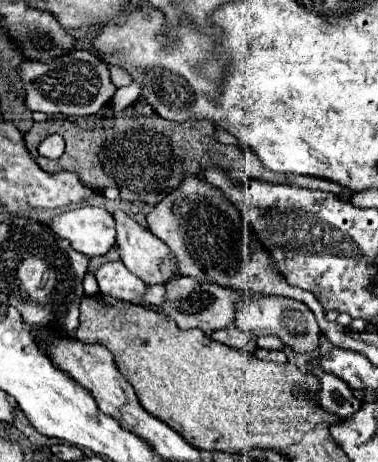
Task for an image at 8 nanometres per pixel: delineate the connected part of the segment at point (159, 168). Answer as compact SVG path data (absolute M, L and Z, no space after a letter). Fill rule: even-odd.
M139 96L131 106L115 112L115 104L105 104L93 116L63 116L53 114L49 120L35 122L25 134L25 142L37 164L47 174L57 172L75 172L83 186L91 190L105 190L107 186L119 188L121 200L139 200L145 204L157 204L171 190L179 186L183 174L203 174L207 166L219 166L227 170L233 178L245 182L249 178L267 180L275 184L291 184L301 188L321 188L335 190L335 194L345 194L341 188L327 184L327 180L315 180L311 176L279 174L261 166L259 158L251 154L251 160L245 158L245 150L237 146L225 146L213 138L215 126L209 120L187 120L171 122L155 116L155 110ZM51 134L61 134L65 138L65 152L57 160L43 158L37 152L37 146Z

